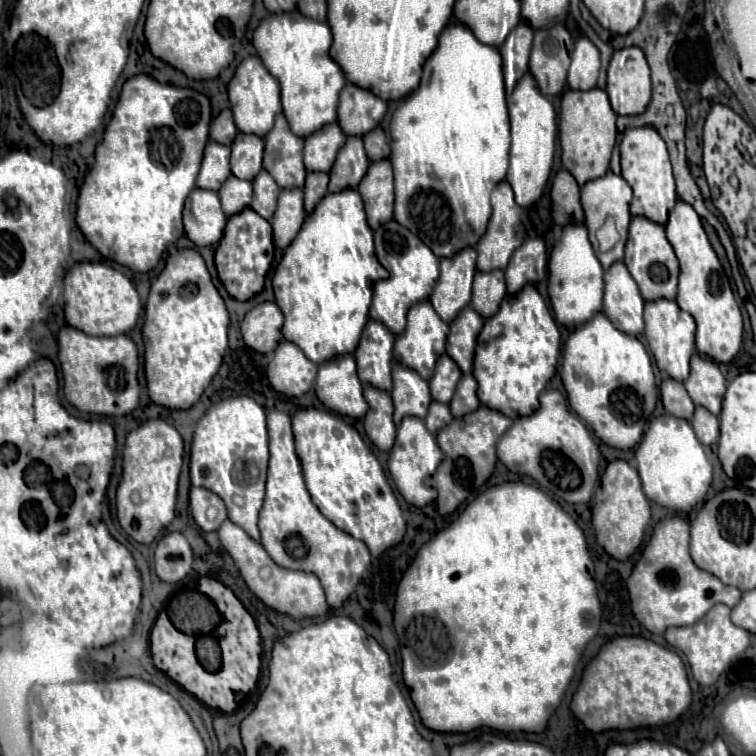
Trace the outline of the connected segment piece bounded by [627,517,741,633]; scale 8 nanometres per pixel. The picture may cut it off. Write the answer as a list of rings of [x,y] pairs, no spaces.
[[[667,517],[663,519],[657,529],[653,531],[647,547],[641,553],[641,559],[635,563],[633,573],[627,581],[627,591],[631,599],[631,609],[635,619],[651,633],[663,633],[667,627],[683,627],[683,625],[693,625],[699,621],[713,605],[723,603],[727,607],[735,607],[741,599],[741,591],[737,587],[723,585],[715,575],[701,571],[689,555],[689,523],[679,519],[679,517]]]

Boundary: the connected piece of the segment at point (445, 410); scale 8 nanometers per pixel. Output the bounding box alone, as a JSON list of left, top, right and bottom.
[425,401,451,433]

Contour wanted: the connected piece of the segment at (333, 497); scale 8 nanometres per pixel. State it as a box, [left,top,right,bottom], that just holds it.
[293,409,407,557]

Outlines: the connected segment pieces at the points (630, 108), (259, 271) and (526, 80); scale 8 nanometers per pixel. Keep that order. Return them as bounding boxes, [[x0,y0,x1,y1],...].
[[607,47,651,115],[215,207,275,301],[507,73,557,209]]

